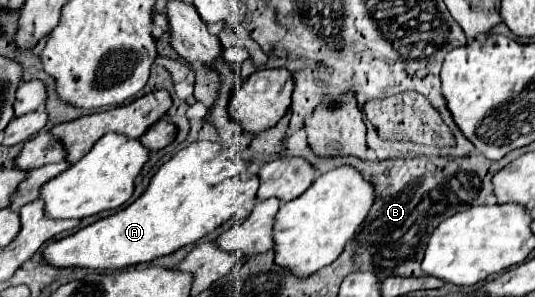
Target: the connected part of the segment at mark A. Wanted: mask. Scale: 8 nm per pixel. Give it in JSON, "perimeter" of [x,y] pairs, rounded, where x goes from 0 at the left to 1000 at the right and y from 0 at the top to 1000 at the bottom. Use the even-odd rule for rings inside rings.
{"perimeter":[[[447,458],[432,478],[361,478],[331,512],[286,593],[279,633],[234,707],[207,721],[148,781],[95,815],[80,869],[99,902],[222,909],[286,882],[301,862],[376,808],[436,727],[458,734],[462,680],[477,673],[484,599],[462,579],[462,545],[447,539]]]}

